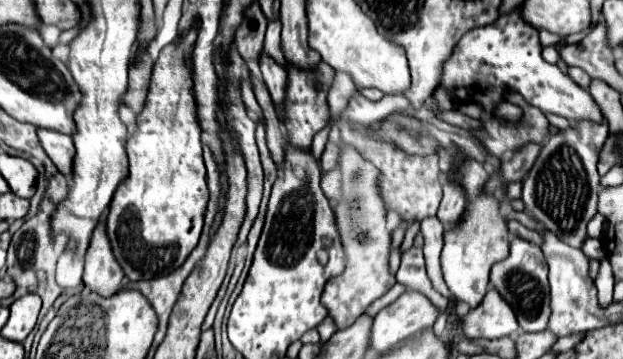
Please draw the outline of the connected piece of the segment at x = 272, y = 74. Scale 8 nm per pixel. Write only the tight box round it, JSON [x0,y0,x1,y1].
[260,53,286,113]

